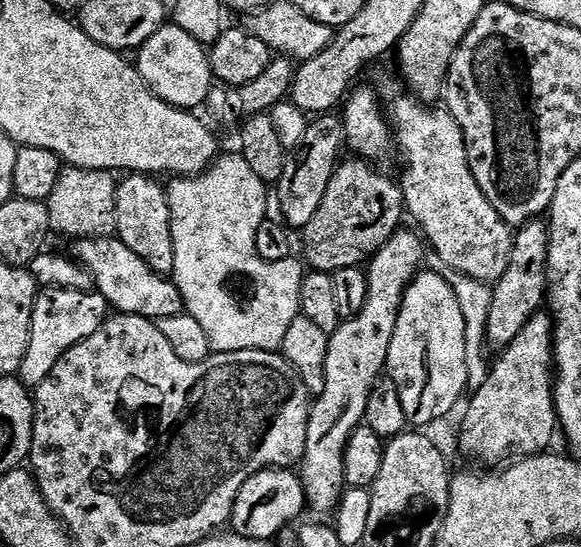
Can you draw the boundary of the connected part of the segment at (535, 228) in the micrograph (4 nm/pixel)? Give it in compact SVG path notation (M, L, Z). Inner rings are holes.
M543 220L527 222L514 231L509 264L498 282L494 283L489 304L489 324L487 325L487 346L501 352L513 340L517 340L517 332L525 328L525 324L533 315L540 313L547 296L547 261L549 260L549 244L551 231Z

